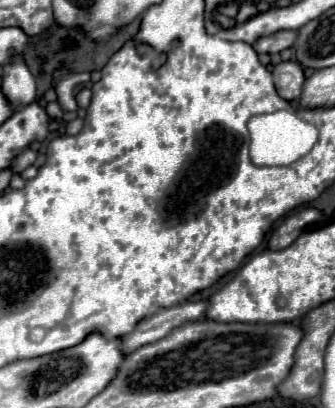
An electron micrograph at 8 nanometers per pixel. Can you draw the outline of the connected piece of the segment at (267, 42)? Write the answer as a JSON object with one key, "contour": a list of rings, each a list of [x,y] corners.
{"contour":[[[281,30],[281,32],[277,32],[277,34],[259,38],[259,40],[253,44],[253,48],[255,48],[257,54],[261,54],[261,52],[275,54],[275,52],[281,52],[281,50],[285,50],[285,48],[291,48],[295,40],[297,40],[297,32],[295,32],[295,30]]]}

